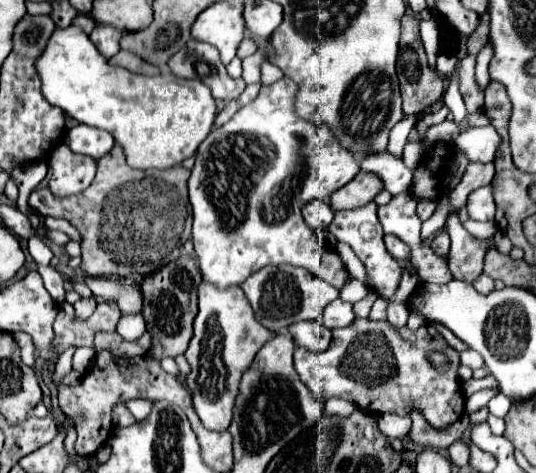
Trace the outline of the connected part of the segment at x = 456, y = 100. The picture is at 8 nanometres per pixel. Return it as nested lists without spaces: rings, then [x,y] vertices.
[[[455,67],[451,78],[449,78],[449,88],[447,88],[445,96],[443,96],[443,102],[445,102],[445,106],[451,110],[453,122],[455,122],[455,124],[461,124],[461,120],[467,116],[467,112],[465,112],[465,104],[463,104],[461,92],[459,92],[459,72],[457,71],[458,67]]]

